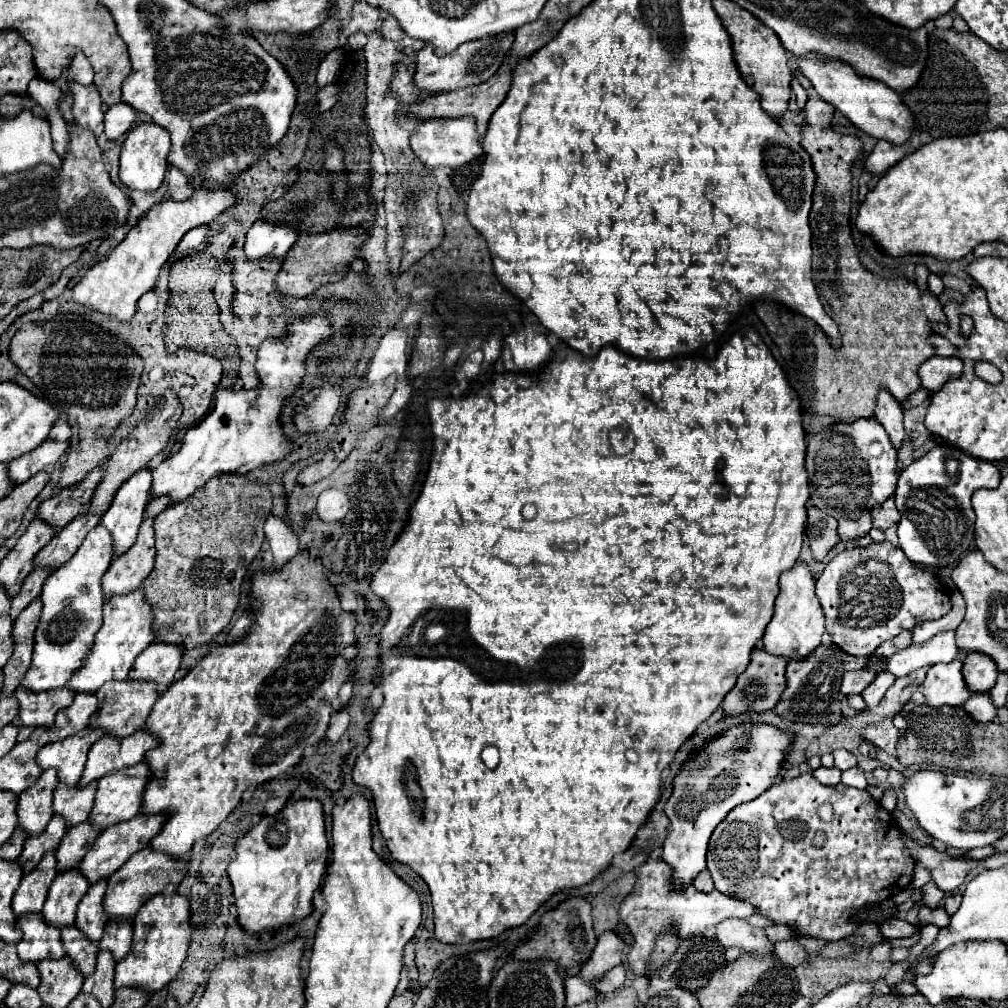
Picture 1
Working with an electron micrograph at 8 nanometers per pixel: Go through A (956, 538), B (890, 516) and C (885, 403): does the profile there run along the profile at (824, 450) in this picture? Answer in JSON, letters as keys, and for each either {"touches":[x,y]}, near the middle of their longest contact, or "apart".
{"A":{"touches":[896,483]},"B":{"touches":[874,507]},"C":{"touches":[886,432]}}

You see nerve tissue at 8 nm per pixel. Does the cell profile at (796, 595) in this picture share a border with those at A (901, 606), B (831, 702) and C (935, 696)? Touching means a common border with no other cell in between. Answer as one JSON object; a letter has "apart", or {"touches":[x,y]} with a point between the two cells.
{"A":{"touches":[820,605]},"B":{"touches":[809,654]},"C":"apart"}

